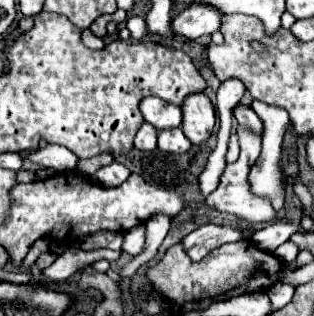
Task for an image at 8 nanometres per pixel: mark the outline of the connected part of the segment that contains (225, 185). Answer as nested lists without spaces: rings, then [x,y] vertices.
[[[236,126],[236,134],[240,138],[240,156],[234,164],[228,164],[224,168],[224,174],[220,178],[218,188],[204,198],[204,204],[212,210],[218,210],[218,212],[232,212],[232,214],[236,214],[240,218],[246,218],[250,222],[270,222],[276,216],[274,208],[270,206],[270,202],[266,198],[254,196],[250,192],[250,184],[248,184],[248,172],[260,156],[260,136],[256,136],[256,132],[248,132],[246,128],[240,128],[240,126]]]

